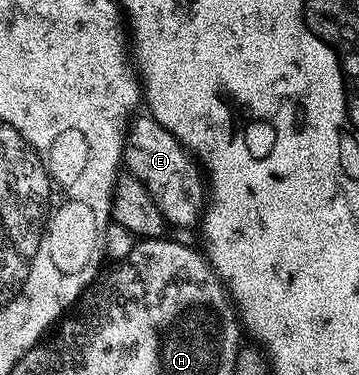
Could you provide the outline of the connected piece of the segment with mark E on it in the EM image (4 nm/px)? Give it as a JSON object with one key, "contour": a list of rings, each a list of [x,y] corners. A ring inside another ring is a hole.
{"contour":[[[150,116],[138,118],[130,123],[125,144],[126,173],[132,174],[134,178],[141,180],[141,184],[145,184],[157,208],[161,208],[161,216],[167,221],[168,227],[198,227],[209,198],[209,186],[200,163],[157,119]]]}

